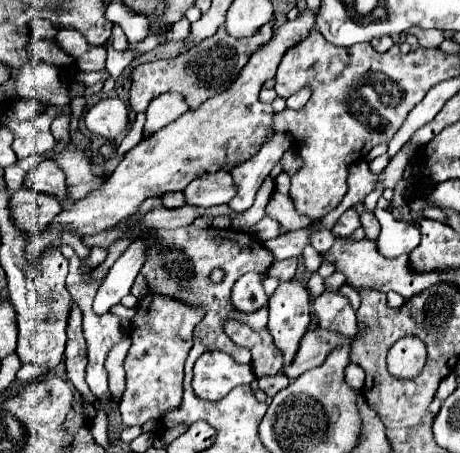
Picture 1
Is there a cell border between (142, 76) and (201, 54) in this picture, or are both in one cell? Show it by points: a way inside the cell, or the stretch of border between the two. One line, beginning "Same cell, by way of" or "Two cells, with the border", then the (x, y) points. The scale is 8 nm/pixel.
Same cell, by way of (177, 69)

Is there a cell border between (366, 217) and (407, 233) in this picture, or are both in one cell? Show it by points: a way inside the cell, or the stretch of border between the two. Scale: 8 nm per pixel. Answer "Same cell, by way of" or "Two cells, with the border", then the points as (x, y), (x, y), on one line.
Two cells, with the border (374, 213), (377, 217), (377, 220), (379, 220), (379, 222), (381, 223), (381, 233), (379, 234), (379, 237), (377, 238), (376, 242)

